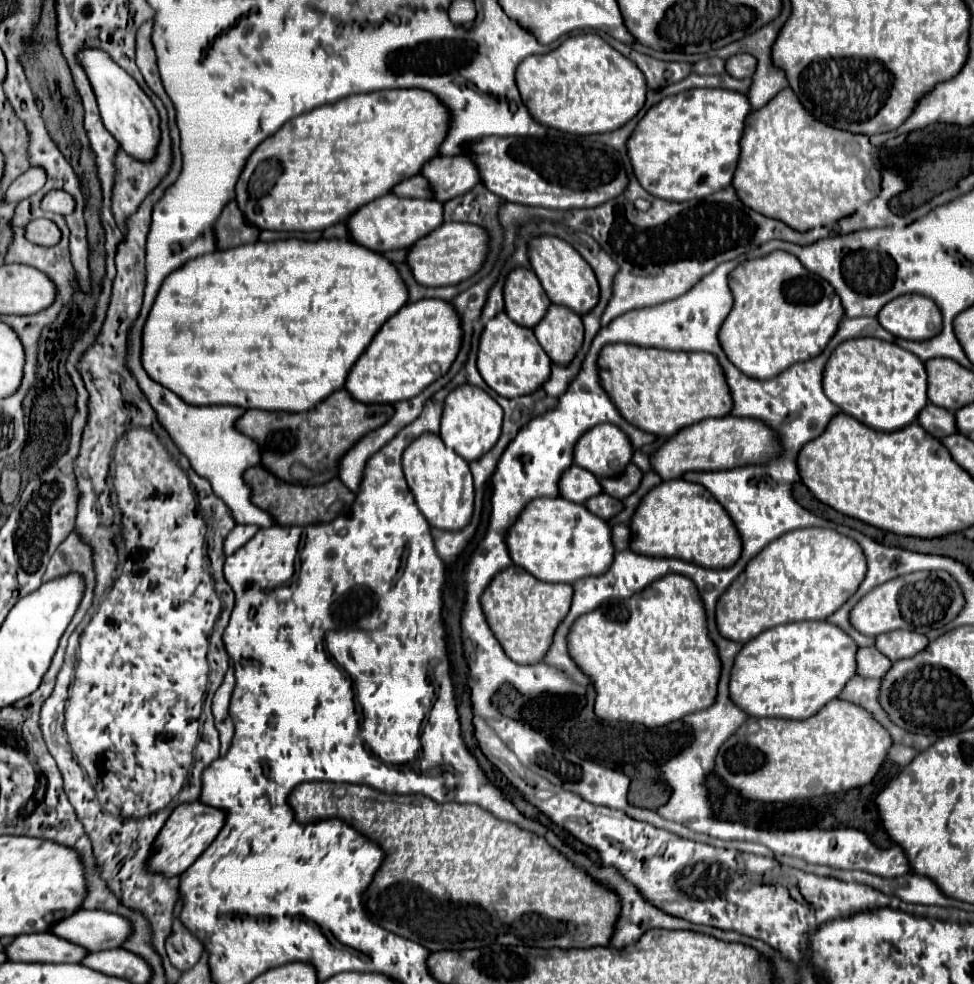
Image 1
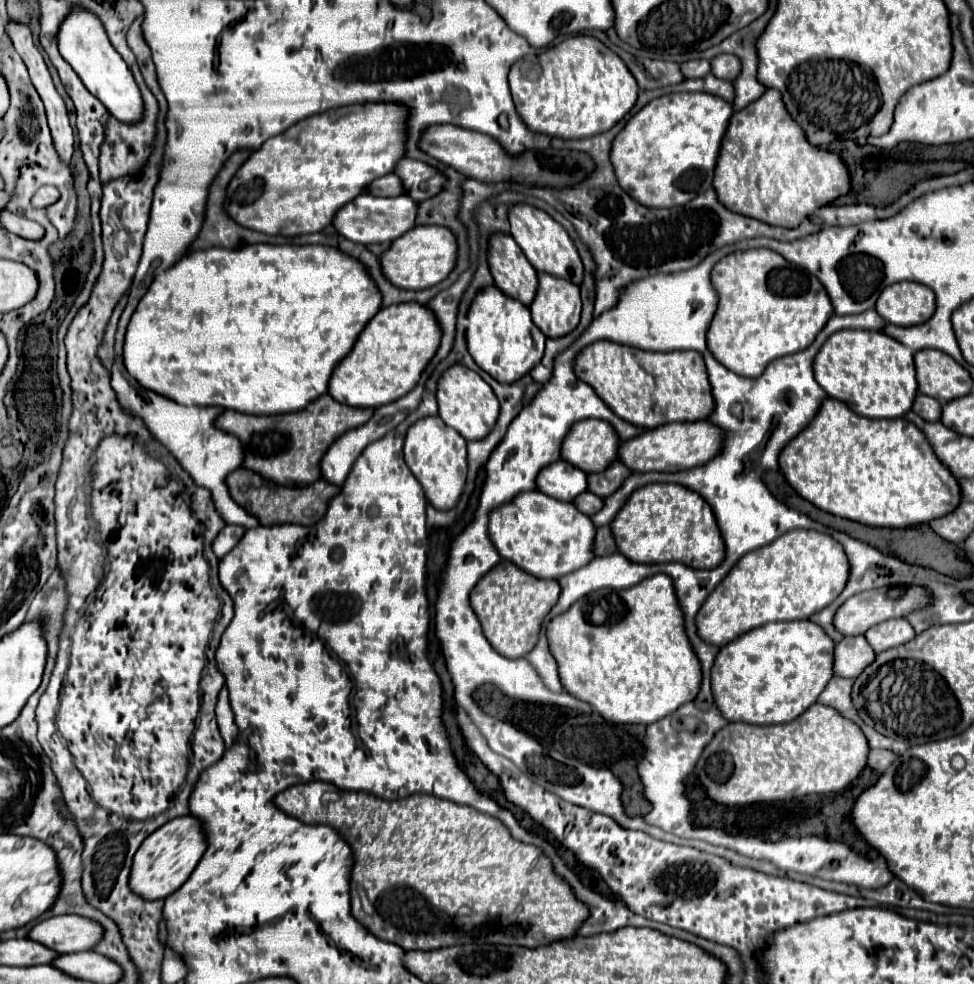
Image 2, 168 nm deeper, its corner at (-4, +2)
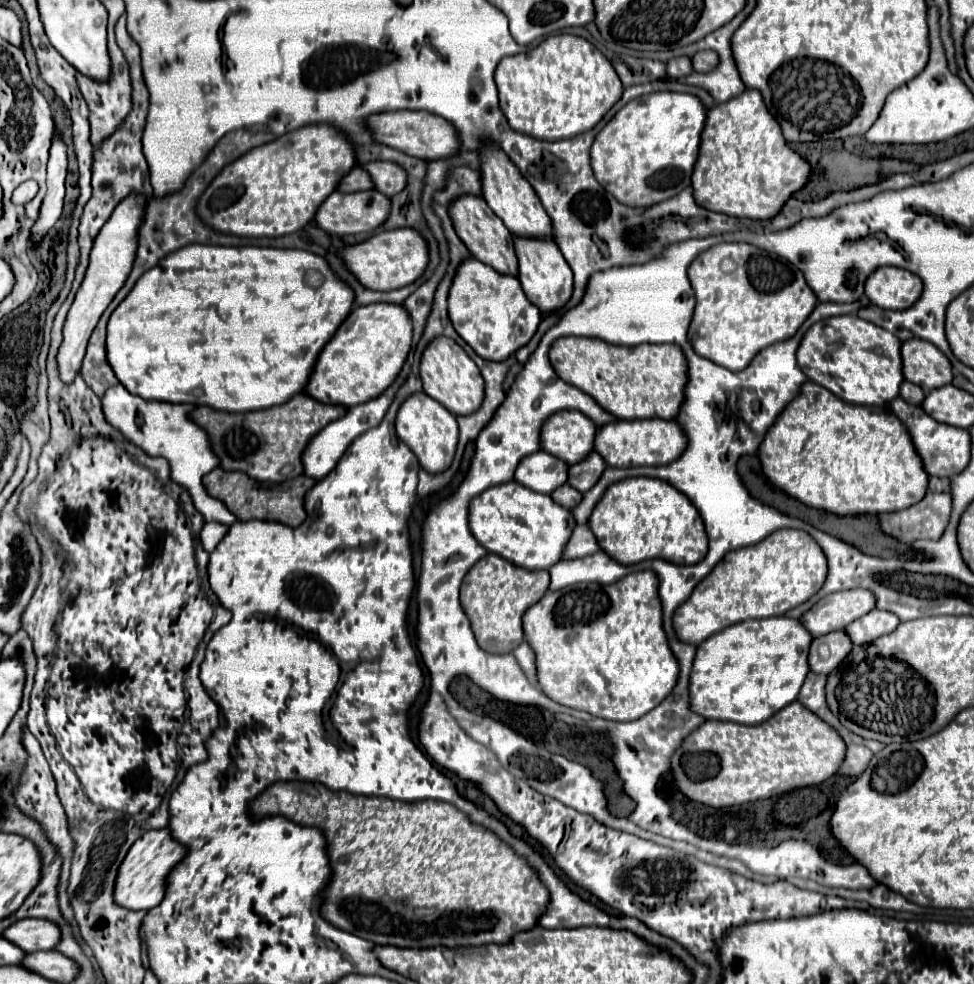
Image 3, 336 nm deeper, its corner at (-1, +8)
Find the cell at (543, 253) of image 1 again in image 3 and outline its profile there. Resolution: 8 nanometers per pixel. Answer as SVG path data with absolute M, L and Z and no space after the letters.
M496 147L482 149L482 191L484 191L484 201L504 221L510 233L514 233L516 237L528 237L528 239L540 237L542 241L554 241L552 219L540 205L540 199L536 197L532 185L524 181L524 177L512 165L512 161L508 161L508 157Z

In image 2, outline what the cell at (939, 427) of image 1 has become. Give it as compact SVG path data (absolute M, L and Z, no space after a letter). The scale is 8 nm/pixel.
M919 393L915 397L915 403L913 403L913 411L927 419L927 421L939 421L939 413L941 413L941 405L933 399L933 397L927 397L923 393Z

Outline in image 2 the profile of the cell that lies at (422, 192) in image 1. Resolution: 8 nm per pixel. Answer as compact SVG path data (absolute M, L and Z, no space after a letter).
M383 175L383 179L375 179L371 187L367 187L367 193L379 195L379 197L397 197L403 195L403 185L397 175Z

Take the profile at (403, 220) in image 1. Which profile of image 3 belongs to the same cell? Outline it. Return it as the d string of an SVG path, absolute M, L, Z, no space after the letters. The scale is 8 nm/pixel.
M336 191L316 213L316 223L326 233L338 233L338 235L356 235L356 233L370 233L386 223L390 215L390 197L384 193L372 191L358 191L358 193L340 193Z

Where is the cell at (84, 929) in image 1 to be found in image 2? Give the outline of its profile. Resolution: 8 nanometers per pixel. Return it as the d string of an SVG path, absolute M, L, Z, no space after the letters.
M59 915L37 923L27 933L27 939L35 939L37 943L43 943L63 955L91 949L101 935L103 929L91 919L79 915Z

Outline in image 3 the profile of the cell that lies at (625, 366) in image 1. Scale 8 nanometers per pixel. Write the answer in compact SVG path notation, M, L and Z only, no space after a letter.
M562 337L554 341L550 349L550 361L560 379L594 397L602 409L606 409L618 419L676 419L686 401L684 391L688 383L688 361L682 349L676 345L622 347L592 337Z

